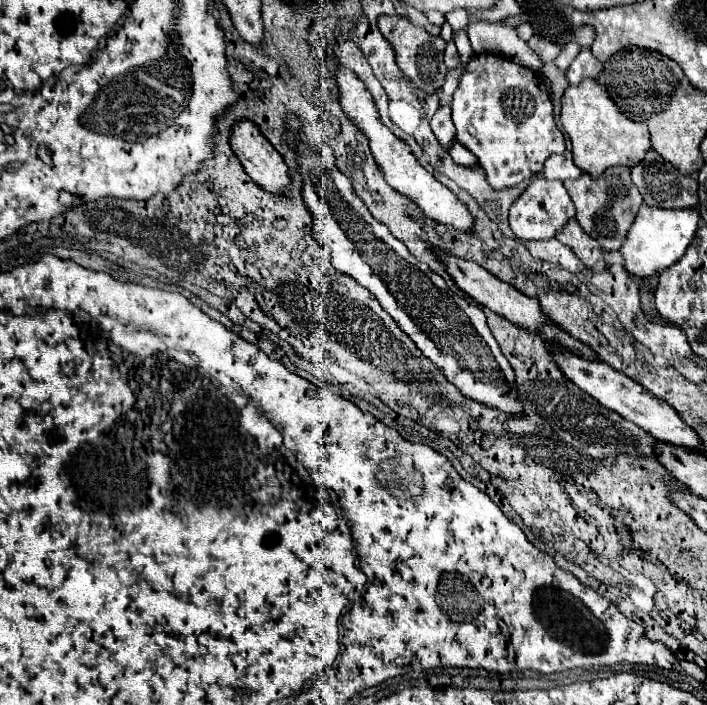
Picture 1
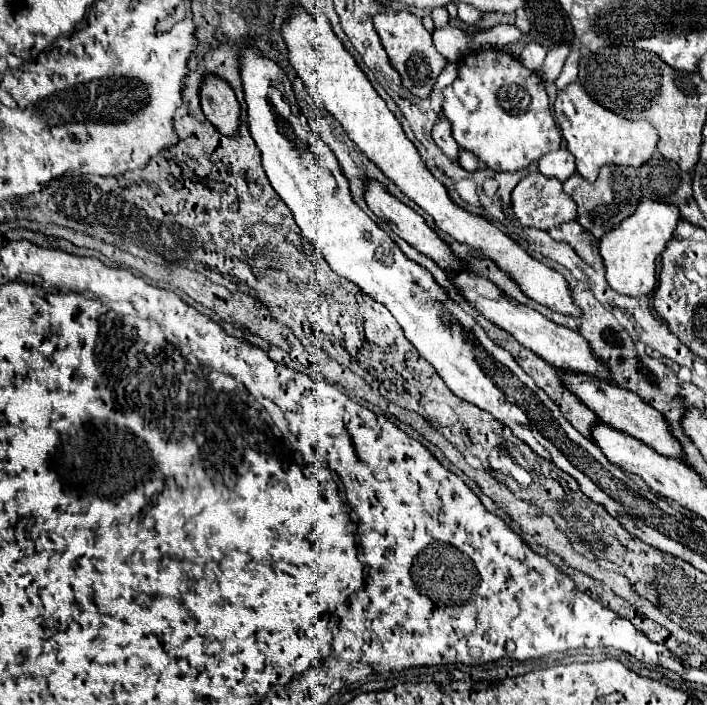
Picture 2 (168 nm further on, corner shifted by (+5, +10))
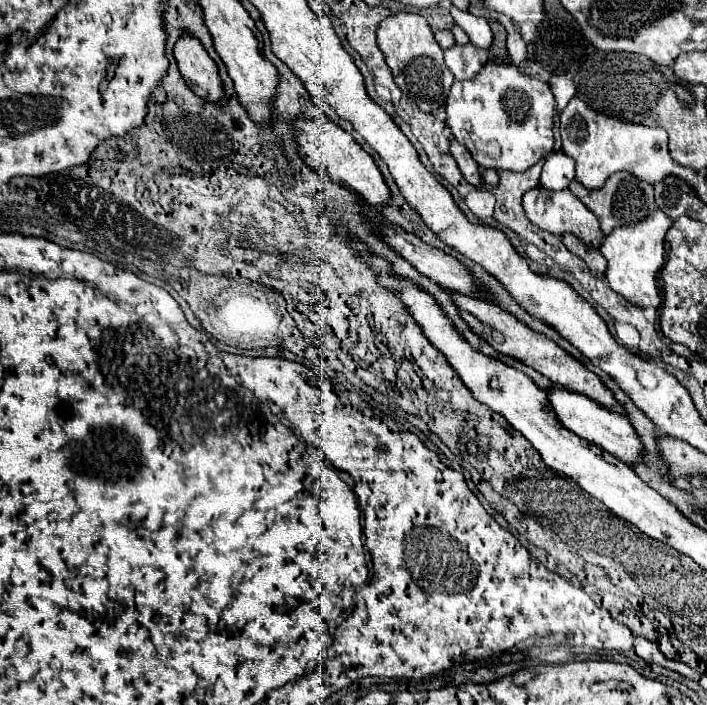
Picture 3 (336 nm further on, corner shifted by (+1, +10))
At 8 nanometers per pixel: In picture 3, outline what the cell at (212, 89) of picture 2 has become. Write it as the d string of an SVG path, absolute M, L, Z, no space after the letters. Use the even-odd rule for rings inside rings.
M191 36L181 38L175 46L175 58L179 62L179 70L187 86L195 94L199 94L199 98L211 104L219 104L223 100L225 92L223 92L217 64L203 50L197 38L191 38Z

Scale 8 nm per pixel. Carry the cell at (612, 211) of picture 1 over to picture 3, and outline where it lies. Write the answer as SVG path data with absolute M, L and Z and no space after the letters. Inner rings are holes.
M627 172L613 174L611 178L607 178L605 186L597 188L597 190L589 190L581 182L573 180L571 186L569 186L569 190L597 216L601 232L605 236L611 234L613 228L625 226L625 224L635 224L635 222L647 218L649 214L653 214L657 210L655 198L653 198L653 186L647 184L647 182L643 182L643 180L639 180L639 178L635 178L633 174L627 174Z

